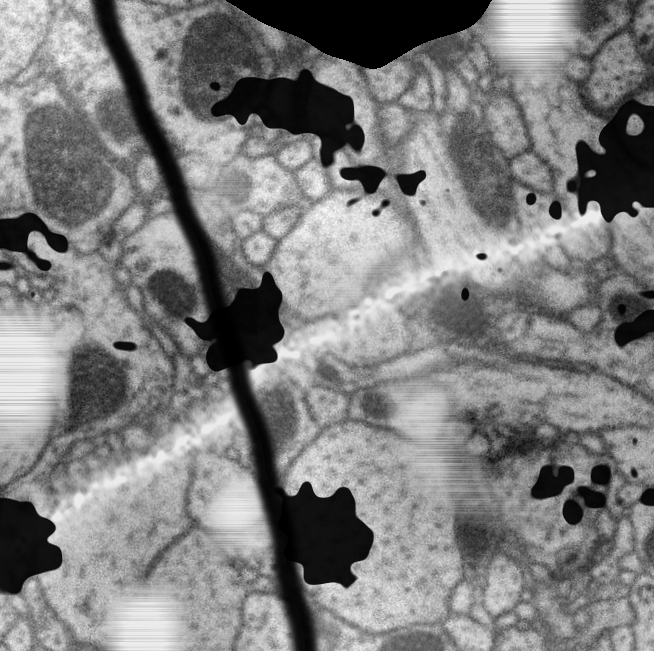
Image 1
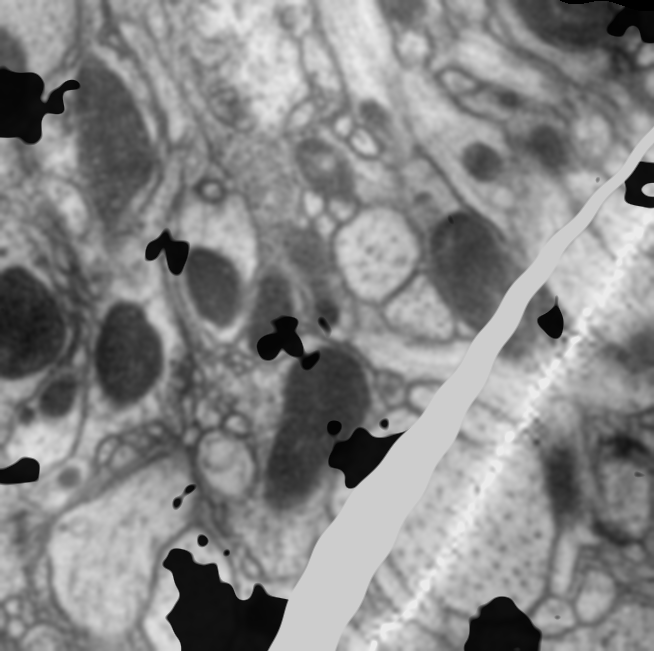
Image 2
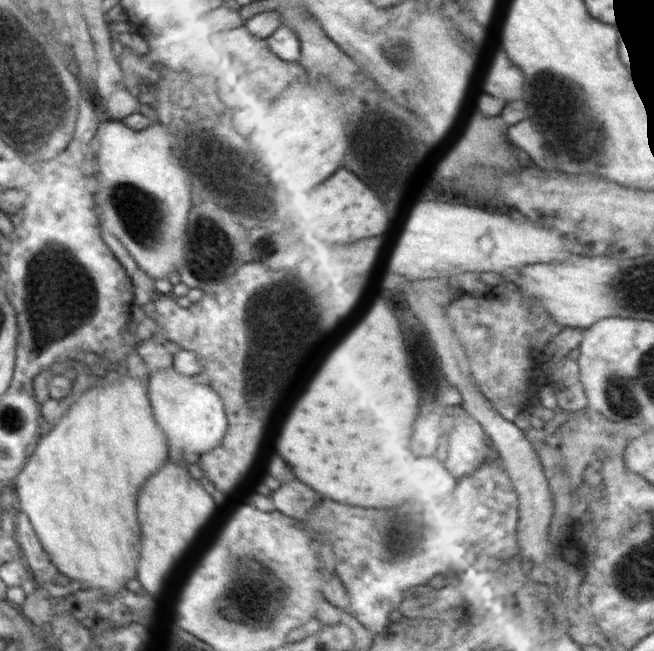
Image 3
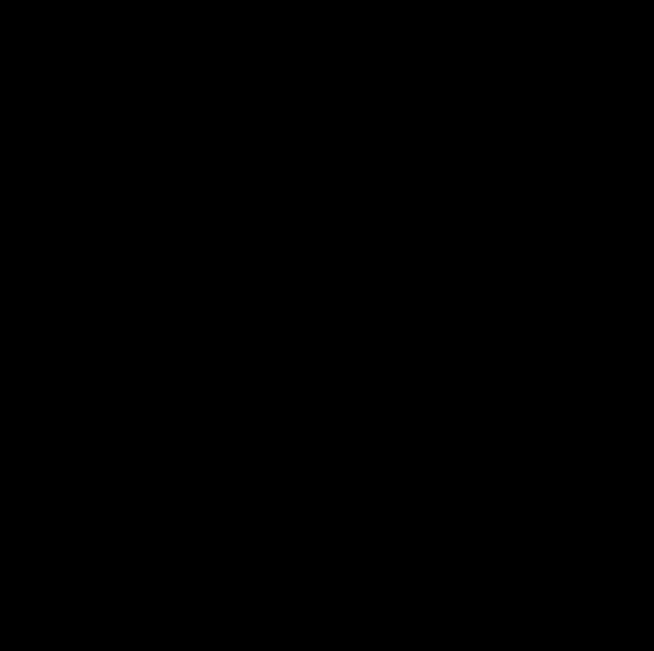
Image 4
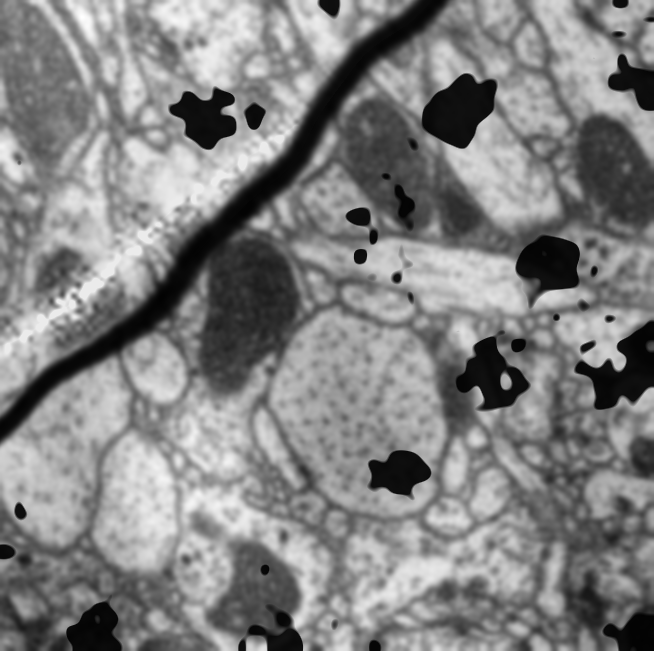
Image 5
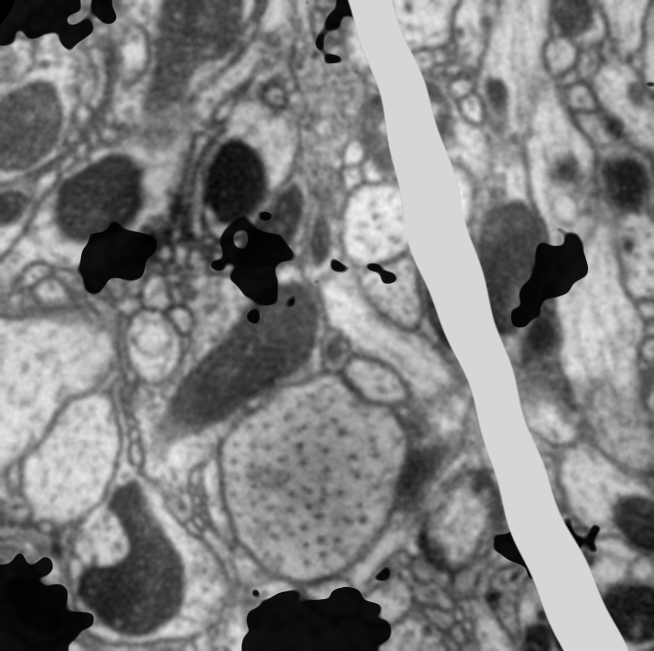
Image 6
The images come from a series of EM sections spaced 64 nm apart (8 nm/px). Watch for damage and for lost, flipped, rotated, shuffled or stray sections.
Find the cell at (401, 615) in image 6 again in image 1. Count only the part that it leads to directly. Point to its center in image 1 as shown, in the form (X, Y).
(505, 581)

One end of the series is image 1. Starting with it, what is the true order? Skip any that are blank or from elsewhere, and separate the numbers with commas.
1, 3, 5, 2, 6

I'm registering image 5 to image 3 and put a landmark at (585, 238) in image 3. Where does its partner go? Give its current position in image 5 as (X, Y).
(621, 289)

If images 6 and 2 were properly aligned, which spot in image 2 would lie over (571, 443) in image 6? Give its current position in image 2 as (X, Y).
(652, 405)

